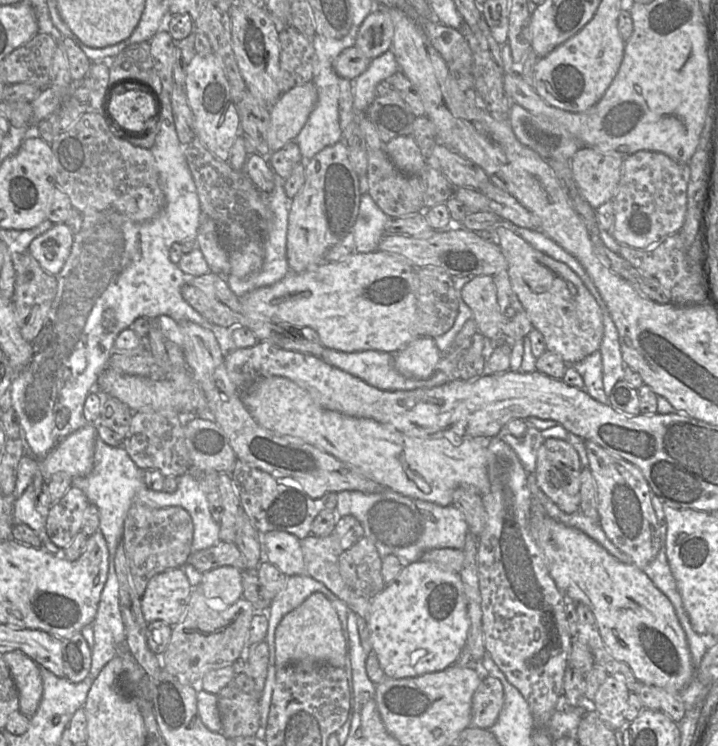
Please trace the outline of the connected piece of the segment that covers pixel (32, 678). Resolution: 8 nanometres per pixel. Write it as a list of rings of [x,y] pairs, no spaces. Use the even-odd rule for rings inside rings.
[[[20,650],[3,654],[19,694],[19,711],[32,717],[43,695],[39,665]]]

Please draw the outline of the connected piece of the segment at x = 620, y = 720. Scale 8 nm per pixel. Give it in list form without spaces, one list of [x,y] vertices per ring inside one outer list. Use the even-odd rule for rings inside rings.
[[[608,675],[594,698],[594,710],[611,730],[623,729],[626,724],[625,712],[628,707],[628,690],[620,677]]]

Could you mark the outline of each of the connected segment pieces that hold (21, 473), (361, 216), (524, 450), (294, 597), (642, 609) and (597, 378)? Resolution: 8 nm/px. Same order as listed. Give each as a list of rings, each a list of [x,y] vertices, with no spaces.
[[[87,423],[80,429],[62,439],[43,459],[37,460],[31,454],[24,454],[19,462],[17,470],[16,487],[13,495],[20,498],[28,485],[33,481],[37,471],[40,471],[45,480],[59,472],[65,472],[72,477],[85,476],[89,474],[94,464],[95,439],[97,437],[96,424]]]
[[[368,193],[362,194],[359,212],[352,227],[355,252],[369,253],[378,250],[389,219]]]
[[[528,425],[524,436],[521,438],[514,437],[506,429],[503,429],[496,437],[500,438],[514,450],[528,474],[534,474],[537,453],[544,441],[551,438],[566,440],[567,435],[568,431],[561,425],[543,431]]]
[[[308,574],[288,576],[284,588],[273,597],[267,610],[268,630],[265,641],[269,649],[270,667],[275,667],[275,630],[277,625],[287,613],[301,605],[314,592],[324,594],[331,602],[341,623],[344,639],[348,643],[347,616],[350,610],[346,604],[323,583],[313,579]]]
[[[531,515],[529,520],[529,528],[531,535],[539,548],[541,549],[550,575],[554,579],[558,589],[564,594],[568,601],[573,601],[575,603],[583,603],[587,605],[595,616],[598,630],[605,643],[608,651],[611,653],[614,659],[626,663],[631,671],[633,672],[635,678],[643,684],[657,686],[664,688],[671,693],[680,693],[680,691],[690,682],[691,678],[695,674],[695,668],[692,662],[692,657],[689,651],[687,638],[685,632],[676,616],[674,607],[670,600],[654,585],[654,583],[645,574],[643,569],[638,568],[634,564],[624,564],[618,559],[610,555],[602,546],[593,541],[583,532],[568,527],[560,522],[555,521],[549,516],[546,517],[534,517]]]
[[[596,351],[583,360],[568,366],[581,375],[584,381],[584,390],[596,401],[609,404],[609,397],[605,395],[603,386],[602,356]]]

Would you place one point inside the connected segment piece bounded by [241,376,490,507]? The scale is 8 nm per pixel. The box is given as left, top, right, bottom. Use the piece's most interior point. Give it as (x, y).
(380, 452)

